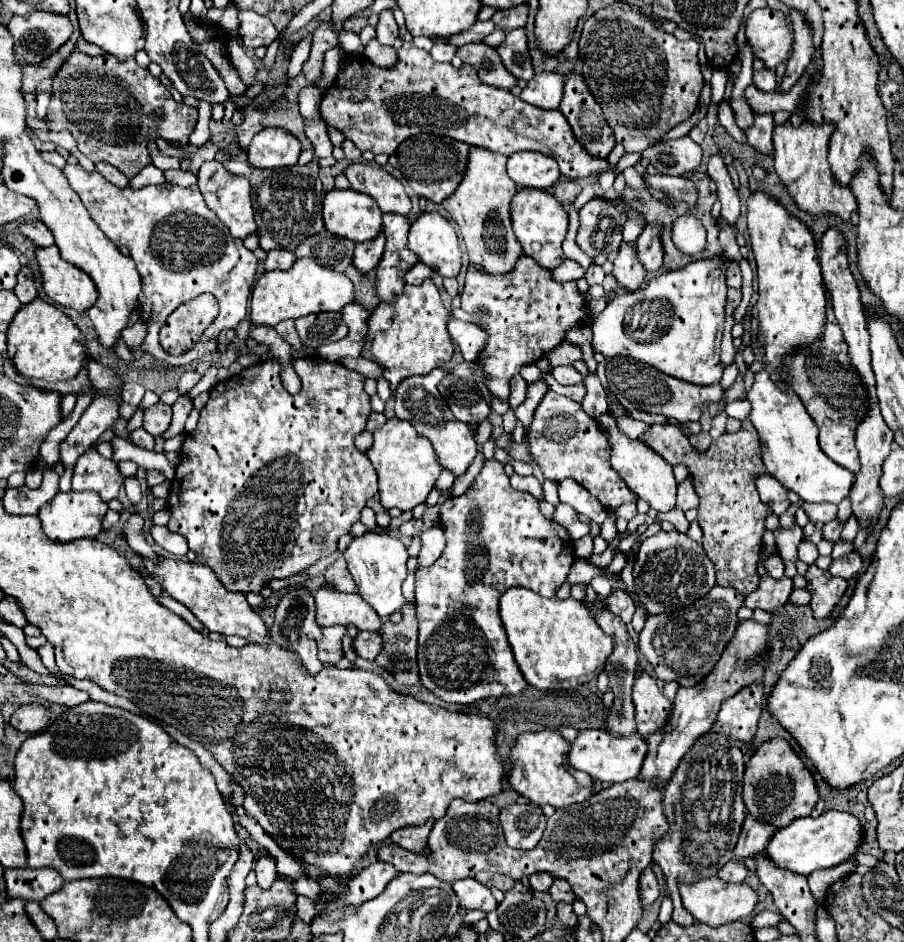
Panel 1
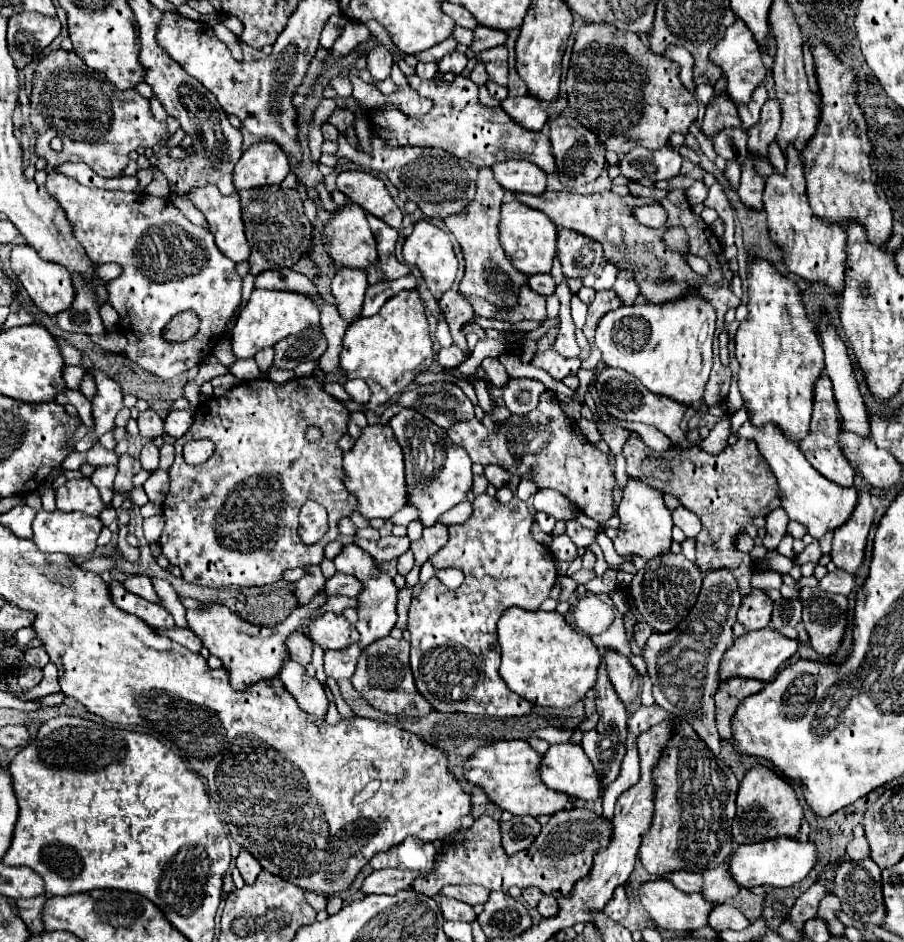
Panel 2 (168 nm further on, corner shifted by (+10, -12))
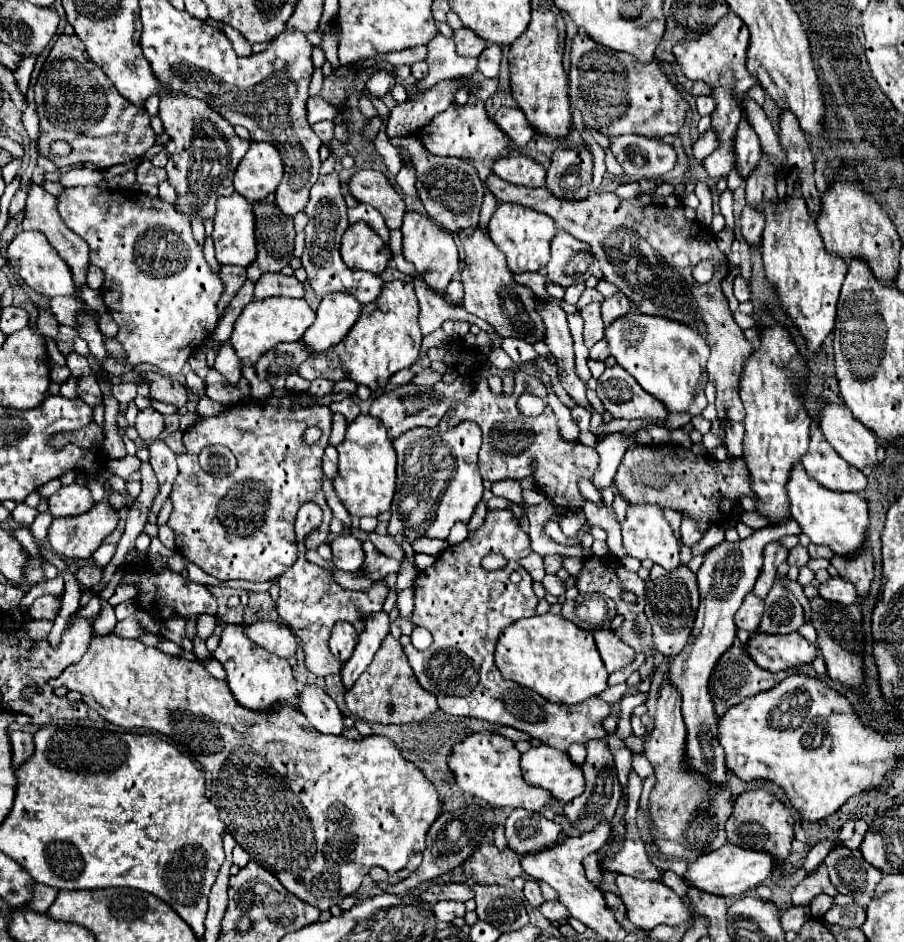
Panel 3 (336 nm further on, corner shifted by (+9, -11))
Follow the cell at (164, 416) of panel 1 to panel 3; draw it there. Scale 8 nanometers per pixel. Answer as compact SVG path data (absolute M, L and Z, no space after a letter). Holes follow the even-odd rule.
M147 407L147 409L139 411L135 429L139 431L141 439L145 439L145 441L157 439L161 435L163 427L165 427L165 421L163 421L163 415L159 411L155 411L153 407Z

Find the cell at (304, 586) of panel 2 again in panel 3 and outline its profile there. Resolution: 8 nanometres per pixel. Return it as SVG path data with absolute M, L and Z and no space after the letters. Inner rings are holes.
M305 503L299 513L297 513L297 521L295 521L295 533L297 533L297 547L299 547L299 559L279 577L279 585L281 585L281 593L279 593L279 599L277 599L277 613L283 617L283 621L295 631L295 635L301 639L301 649L305 651L305 667L315 673L317 677L329 677L329 675L339 675L339 671L343 669L343 663L339 663L339 659L335 659L335 655L331 655L329 651L329 635L327 635L327 628L333 628L337 621L347 621L353 624L357 620L362 620L367 617L363 617L361 613L375 613L375 611L381 611L383 609L383 603L385 603L385 597L389 593L389 587L383 583L377 583L375 587L371 587L369 591L349 591L349 589L343 589L331 573L327 573L325 569L313 565L307 561L307 549L305 549L305 537L313 531L319 529L319 523L323 521L323 511L317 503Z

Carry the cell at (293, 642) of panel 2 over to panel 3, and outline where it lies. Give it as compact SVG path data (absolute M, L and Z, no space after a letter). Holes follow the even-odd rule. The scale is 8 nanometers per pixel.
M253 623L245 629L247 637L251 637L255 643L259 643L263 649L289 659L293 655L297 655L299 643L295 639L295 635L291 633L291 629L287 625L281 623Z

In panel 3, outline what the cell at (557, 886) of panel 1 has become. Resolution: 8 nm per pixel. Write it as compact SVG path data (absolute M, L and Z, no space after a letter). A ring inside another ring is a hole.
M545 901L539 911L549 919L549 921L557 921L557 919L565 919L567 917L567 909L559 903L559 901Z

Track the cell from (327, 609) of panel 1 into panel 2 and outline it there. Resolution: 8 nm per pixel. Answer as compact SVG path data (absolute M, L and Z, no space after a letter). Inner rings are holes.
M328 612L322 620L310 622L310 636L322 648L342 650L358 640L358 630L342 614Z

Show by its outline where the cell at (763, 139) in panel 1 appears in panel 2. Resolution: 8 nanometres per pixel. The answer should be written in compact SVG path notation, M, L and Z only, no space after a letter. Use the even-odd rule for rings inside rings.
M748 156L746 162L742 164L742 182L738 186L738 196L744 202L744 206L760 212L762 192L764 192L764 180L758 180L758 176L754 176L754 166L750 164L750 156Z

